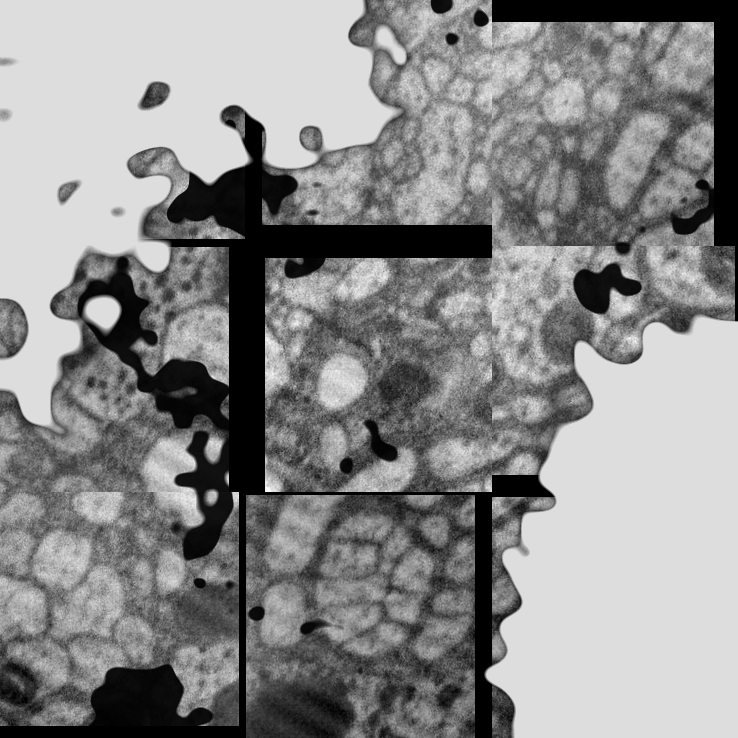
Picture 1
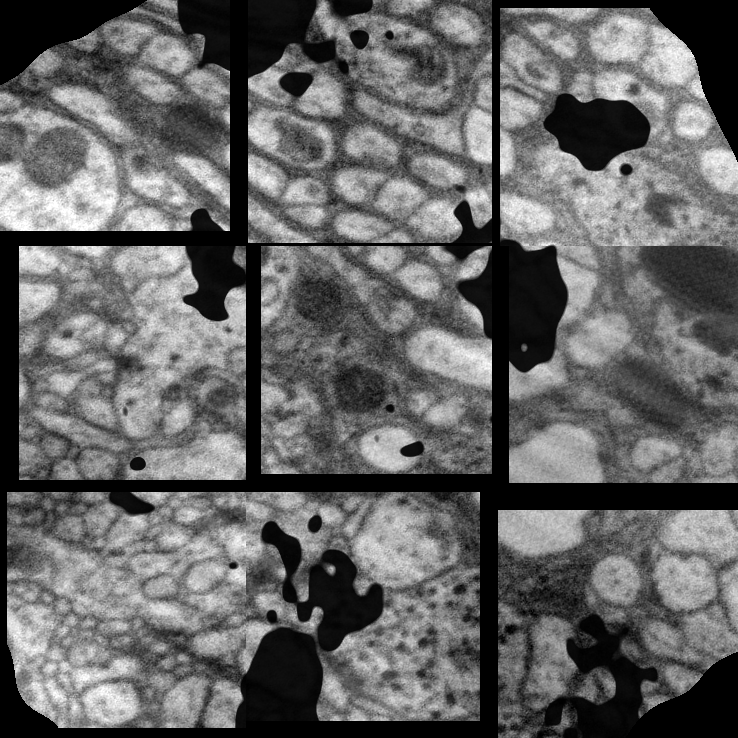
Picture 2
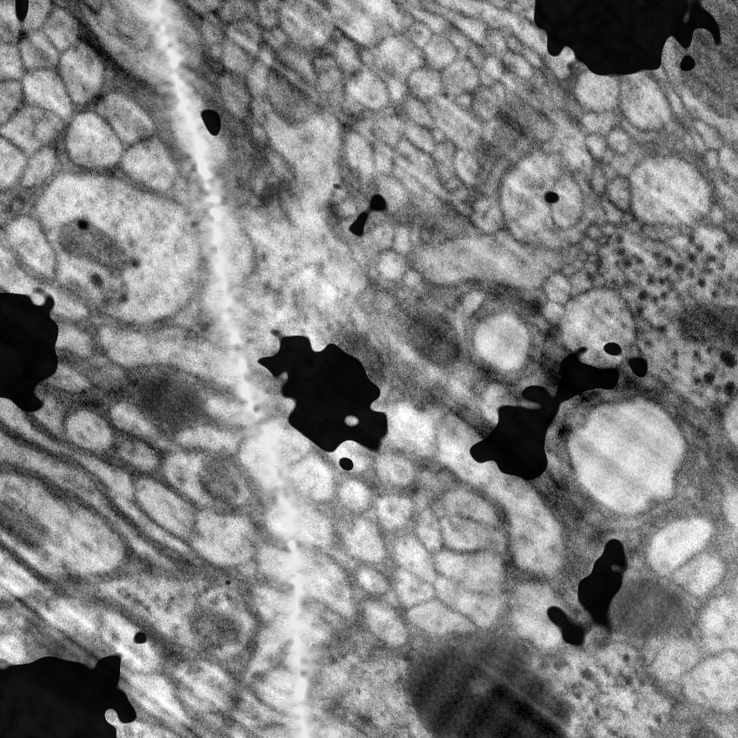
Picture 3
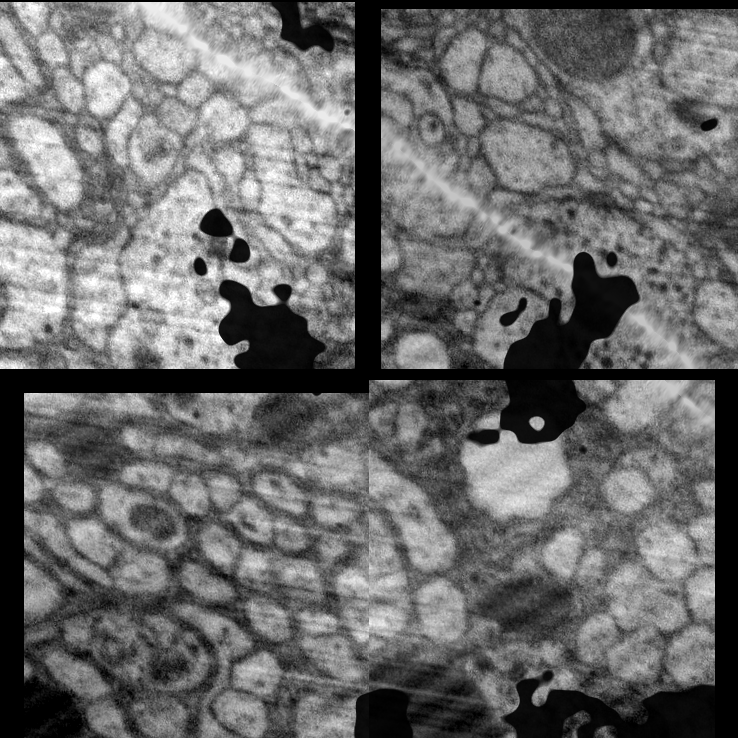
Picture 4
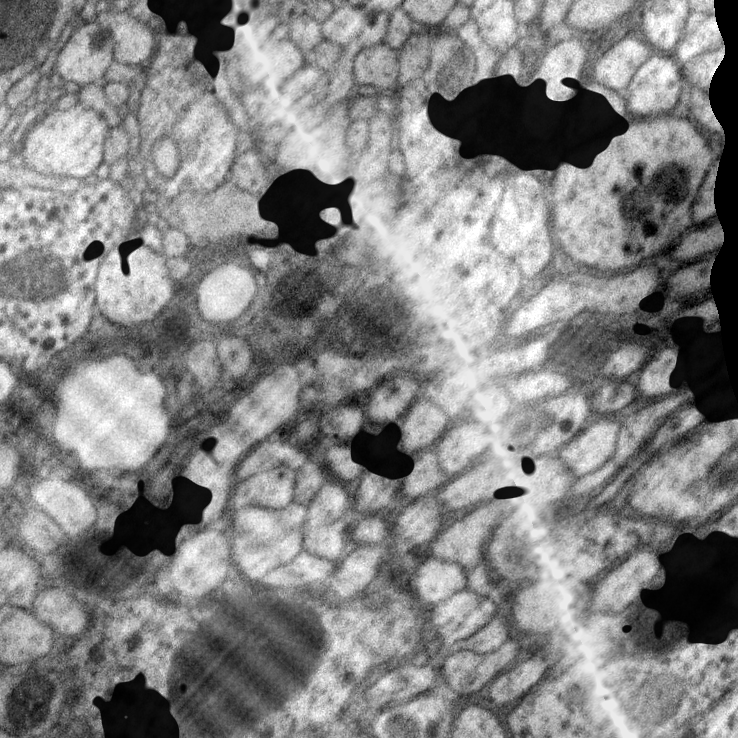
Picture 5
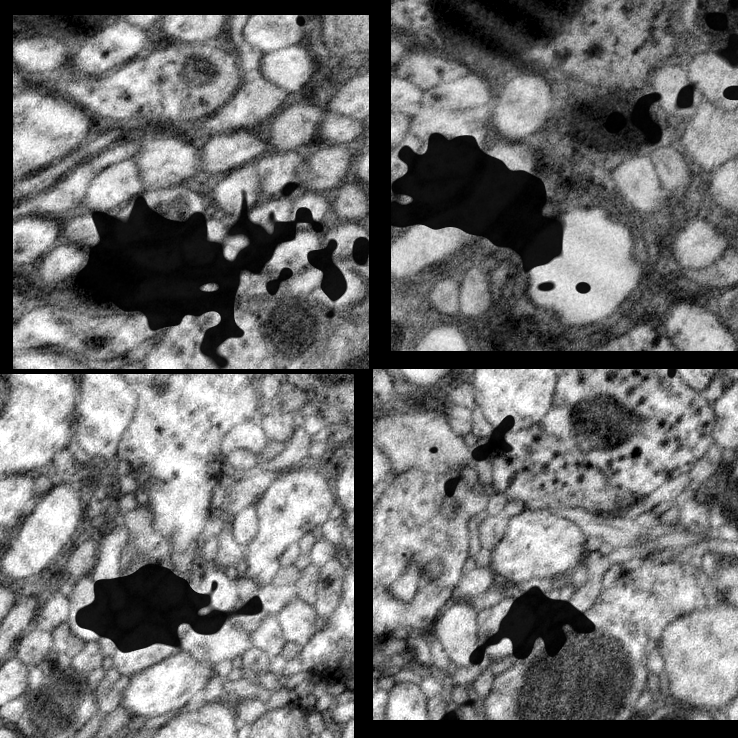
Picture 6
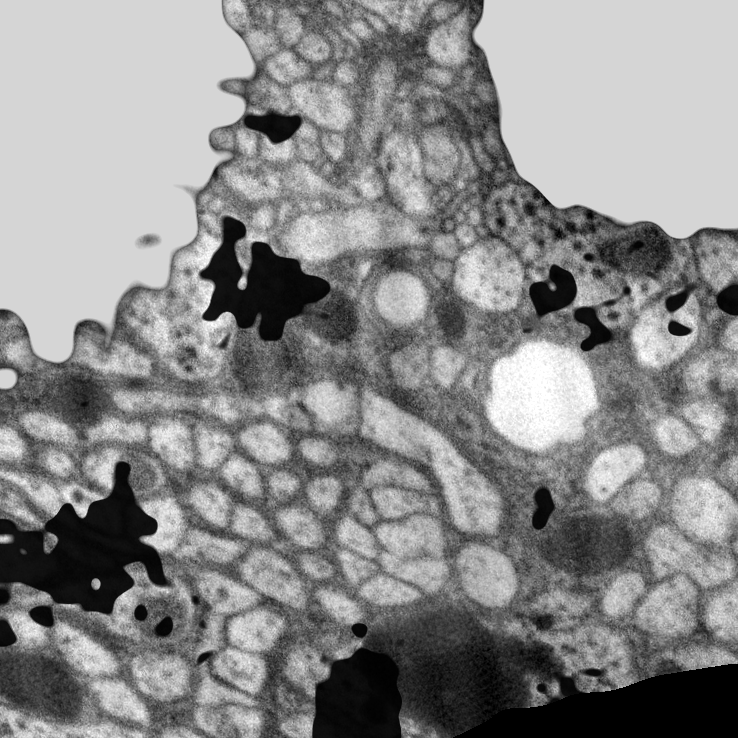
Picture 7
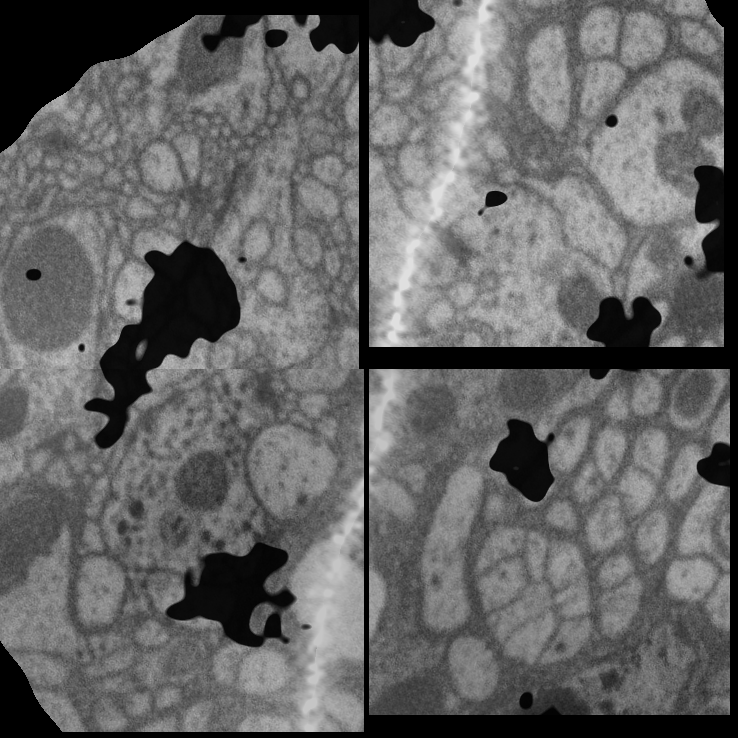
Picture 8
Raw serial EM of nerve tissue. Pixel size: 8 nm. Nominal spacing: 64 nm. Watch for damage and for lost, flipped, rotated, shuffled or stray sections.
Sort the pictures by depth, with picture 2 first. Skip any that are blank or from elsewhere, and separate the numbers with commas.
2, 1, 8, 4, 6, 5, 3, 7

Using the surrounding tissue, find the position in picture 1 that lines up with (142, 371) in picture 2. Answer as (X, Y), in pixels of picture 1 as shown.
(506, 228)

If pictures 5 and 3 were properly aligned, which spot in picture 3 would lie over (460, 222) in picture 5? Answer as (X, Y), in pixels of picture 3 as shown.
(279, 248)

